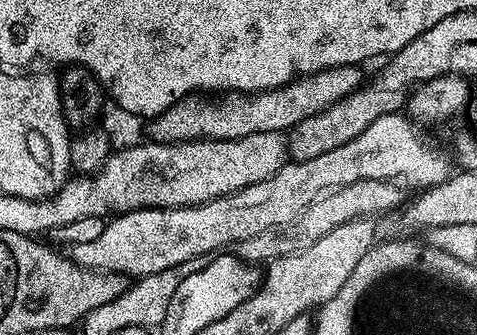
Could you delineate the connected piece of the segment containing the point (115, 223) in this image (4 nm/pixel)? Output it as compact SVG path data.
M405 112L380 115L372 127L360 131L360 135L344 143L344 147L316 155L316 159L291 160L268 179L252 183L252 187L205 201L203 205L185 205L179 209L133 209L111 216L93 243L69 246L68 256L86 269L125 273L127 278L137 279L205 253L225 250L233 241L268 231L273 225L288 223L317 197L331 189L339 189L341 185L380 179L411 185L414 191L431 189L451 176L452 168L440 150L426 145L425 135L417 128L421 129Z

